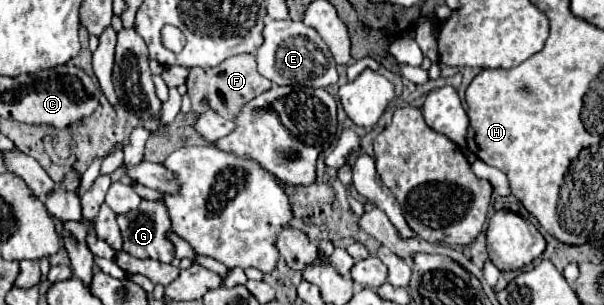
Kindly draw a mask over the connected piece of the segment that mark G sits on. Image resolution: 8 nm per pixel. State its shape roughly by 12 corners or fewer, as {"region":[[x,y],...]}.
{"region":[[143,199],[117,217],[123,251],[171,263],[171,219],[163,201]]}

